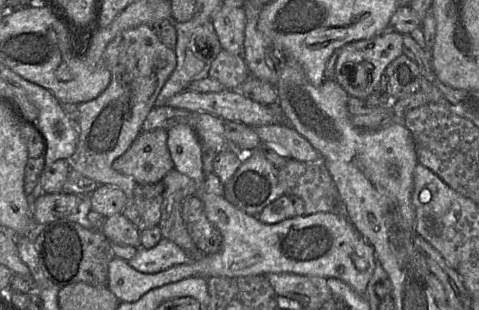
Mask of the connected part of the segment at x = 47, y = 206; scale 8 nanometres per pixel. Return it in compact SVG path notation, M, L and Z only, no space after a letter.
M42 193L35 200L33 221L36 226L66 218L79 205L82 195L64 193Z

